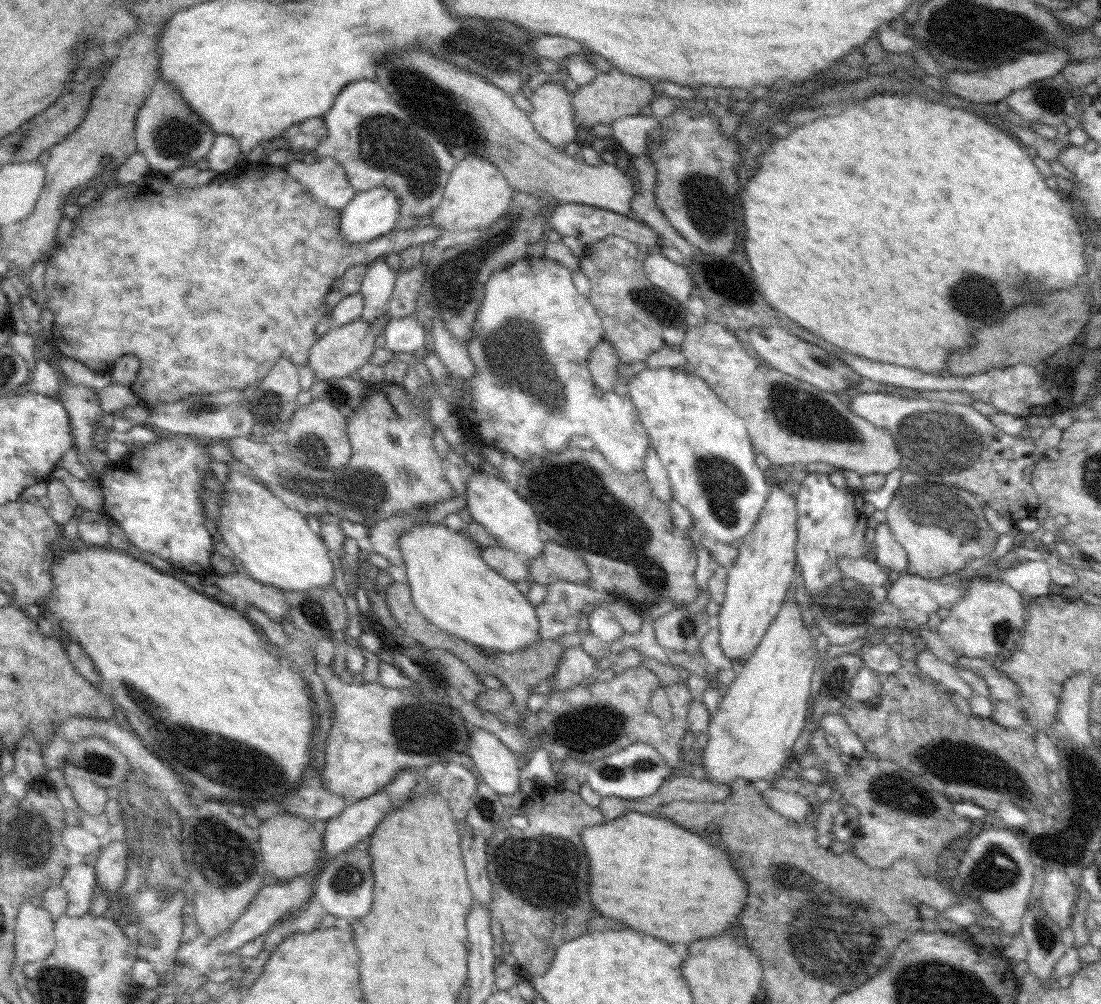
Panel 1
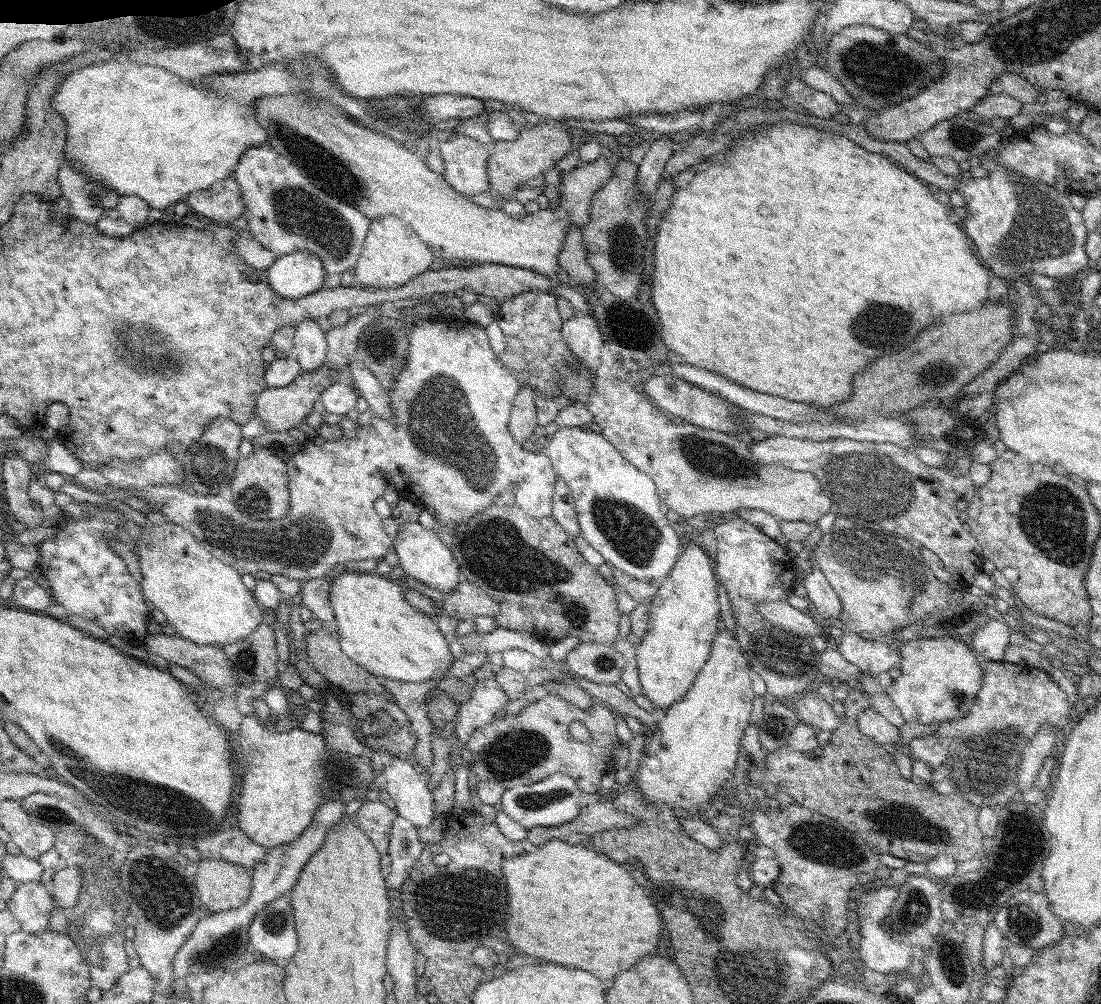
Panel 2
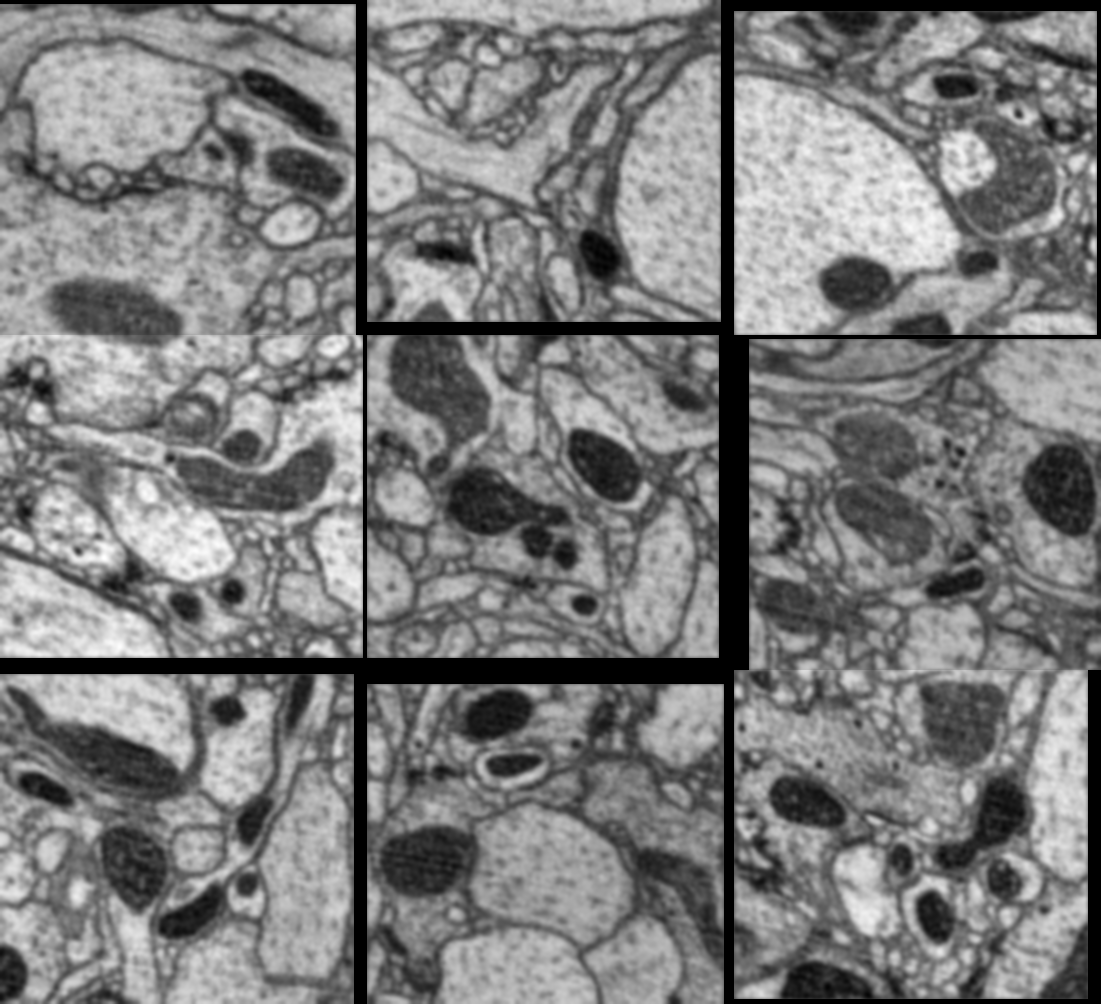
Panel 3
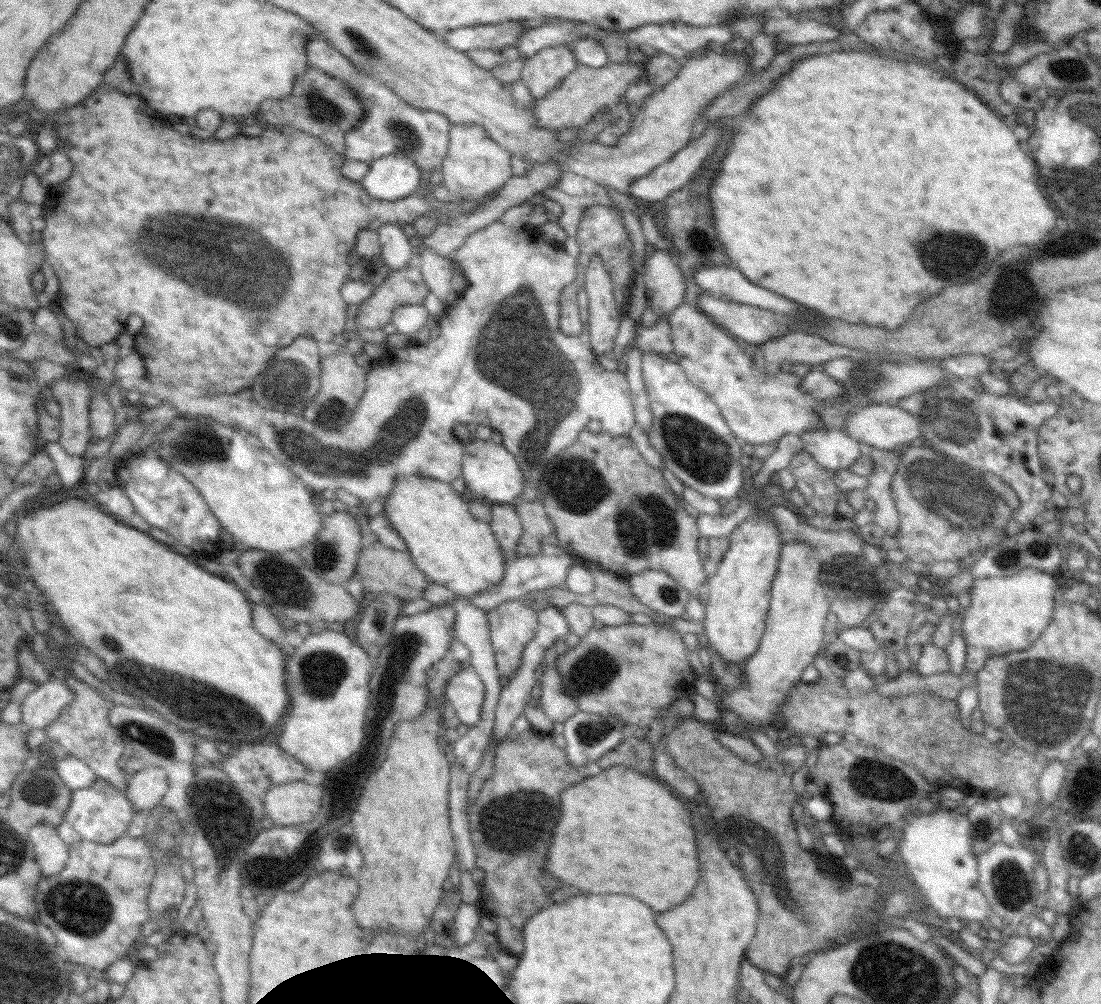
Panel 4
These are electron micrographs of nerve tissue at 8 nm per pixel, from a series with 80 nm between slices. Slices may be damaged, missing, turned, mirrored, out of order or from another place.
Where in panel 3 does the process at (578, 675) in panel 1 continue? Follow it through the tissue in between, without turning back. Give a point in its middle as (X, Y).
(457, 640)

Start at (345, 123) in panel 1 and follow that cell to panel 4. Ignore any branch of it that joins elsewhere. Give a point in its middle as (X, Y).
(390, 127)

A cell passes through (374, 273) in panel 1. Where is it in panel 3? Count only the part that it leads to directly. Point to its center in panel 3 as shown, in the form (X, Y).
(302, 296)

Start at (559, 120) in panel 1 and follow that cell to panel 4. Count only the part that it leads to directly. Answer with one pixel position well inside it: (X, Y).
(541, 74)

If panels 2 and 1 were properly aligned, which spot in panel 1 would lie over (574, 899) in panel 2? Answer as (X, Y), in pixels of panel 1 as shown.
(647, 870)

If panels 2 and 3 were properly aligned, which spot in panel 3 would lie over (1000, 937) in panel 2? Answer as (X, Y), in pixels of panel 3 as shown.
(983, 900)

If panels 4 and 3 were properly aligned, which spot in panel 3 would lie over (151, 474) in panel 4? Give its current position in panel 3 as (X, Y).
(57, 511)

